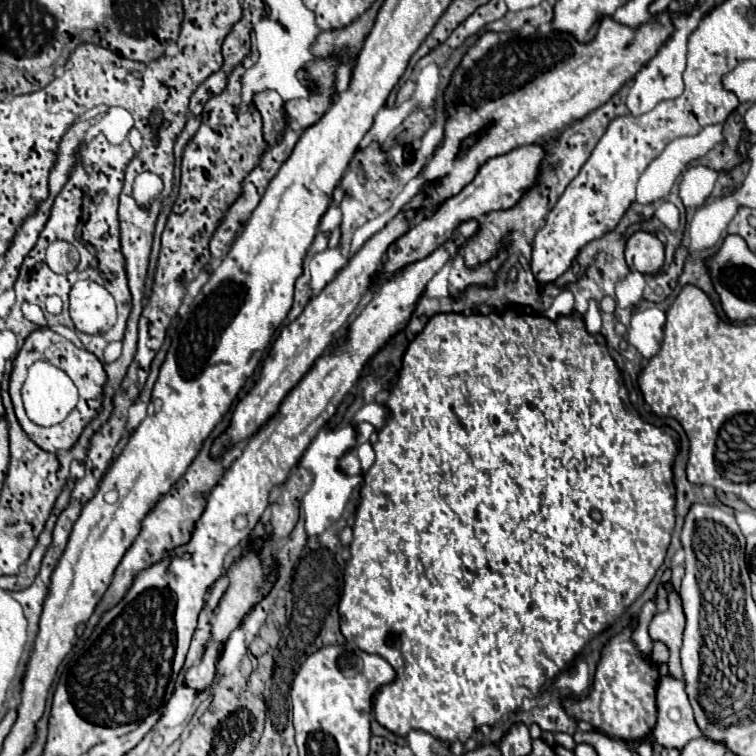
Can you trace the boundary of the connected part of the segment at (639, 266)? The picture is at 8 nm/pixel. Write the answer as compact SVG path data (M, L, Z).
M636 232L632 238L628 238L626 262L630 270L656 274L664 264L664 246L654 234Z

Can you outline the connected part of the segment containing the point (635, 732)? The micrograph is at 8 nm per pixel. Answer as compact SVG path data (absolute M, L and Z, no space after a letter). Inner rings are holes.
M634 622L618 636L614 636L602 650L598 670L594 676L594 686L584 700L564 702L566 712L578 720L590 722L598 732L618 738L618 740L640 740L652 732L656 726L656 686L658 686L658 668L656 662L644 658L634 648L630 634Z

